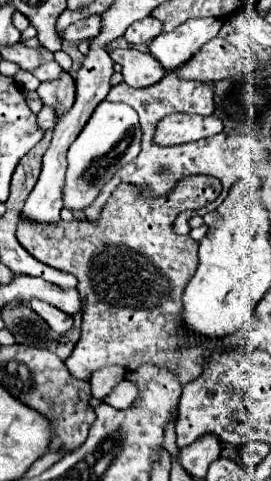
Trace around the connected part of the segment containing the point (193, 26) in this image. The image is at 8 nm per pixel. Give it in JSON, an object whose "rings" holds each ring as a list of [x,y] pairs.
{"rings":[[[198,17],[182,23],[170,33],[162,33],[148,45],[150,53],[162,63],[166,71],[176,71],[188,63],[204,43],[214,39],[222,27],[220,19]]]}

